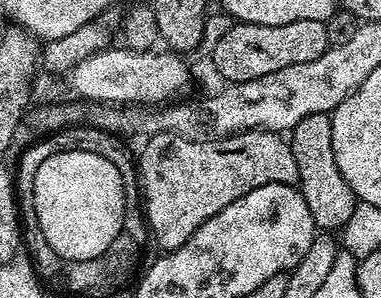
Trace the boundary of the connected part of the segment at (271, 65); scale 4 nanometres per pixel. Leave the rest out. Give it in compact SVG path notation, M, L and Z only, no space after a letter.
M293 20L293 24L277 24L262 26L252 22L235 22L217 40L217 44L209 51L209 58L215 70L224 79L224 83L257 80L257 76L269 76L269 72L278 72L281 68L289 68L289 64L305 64L309 60L317 60L329 45L327 39L327 22L317 20Z

